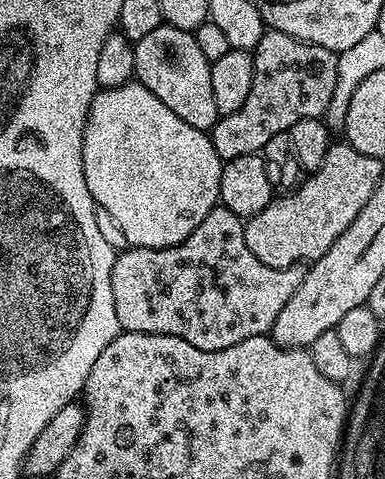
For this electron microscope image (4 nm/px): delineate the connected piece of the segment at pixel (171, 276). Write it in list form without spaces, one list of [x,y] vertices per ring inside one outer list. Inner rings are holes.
[[[218,206],[209,211],[207,218],[203,218],[195,230],[191,230],[186,240],[175,246],[130,246],[124,249],[113,262],[111,298],[124,331],[183,338],[183,342],[191,342],[191,346],[199,346],[199,350],[214,352],[235,346],[235,342],[243,342],[247,338],[266,335],[272,329],[275,318],[279,318],[279,310],[283,310],[283,306],[287,306],[290,301],[291,294],[299,290],[305,274],[306,269],[299,264],[276,268],[259,262],[259,258],[247,250],[242,217],[236,216],[224,206]]]

